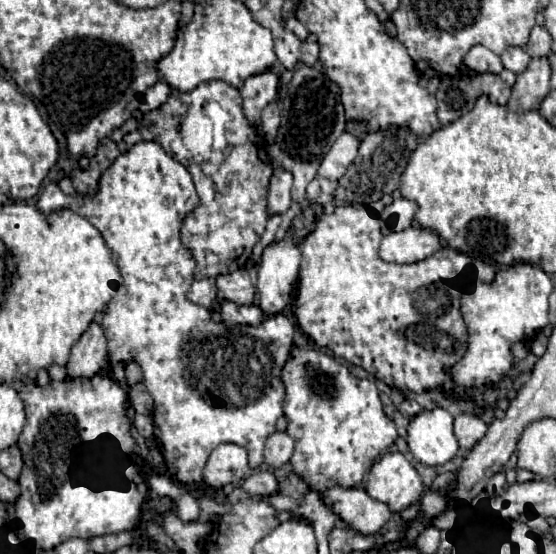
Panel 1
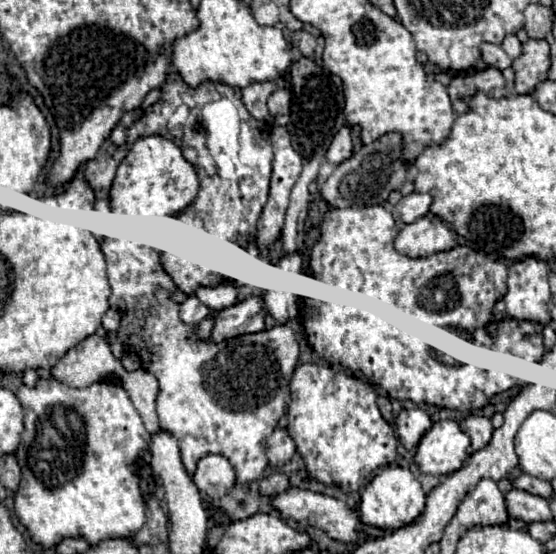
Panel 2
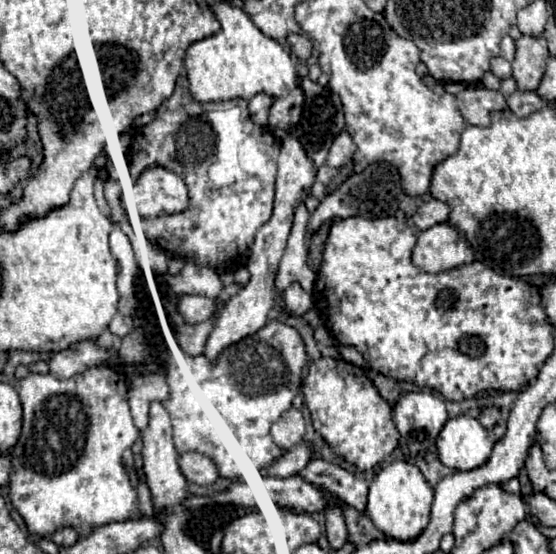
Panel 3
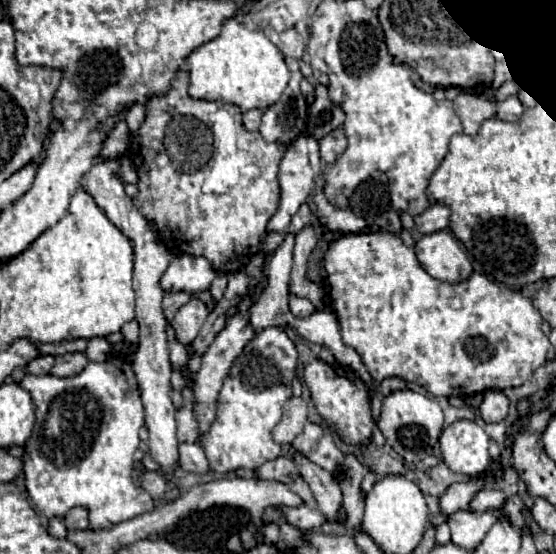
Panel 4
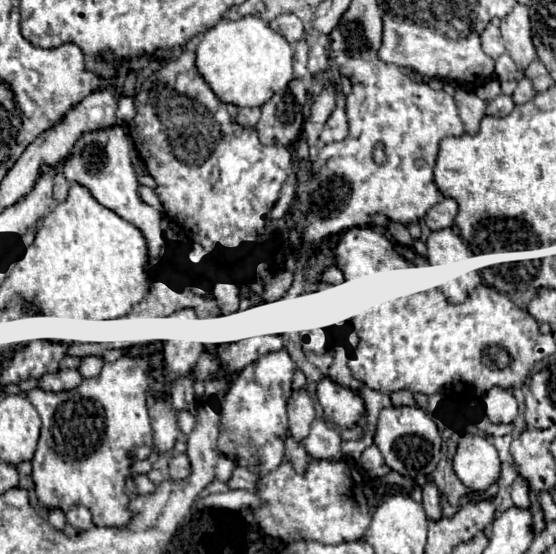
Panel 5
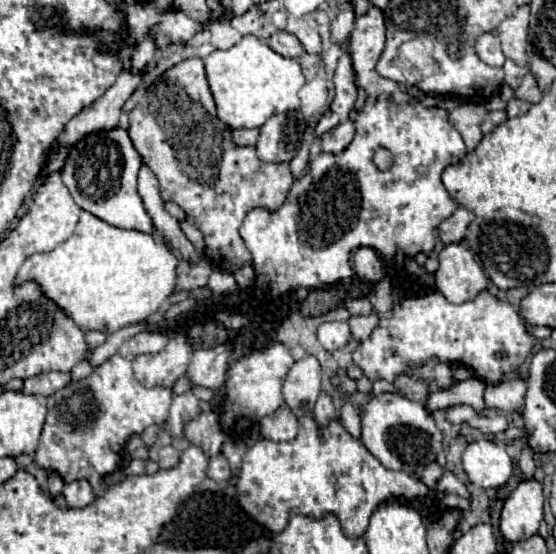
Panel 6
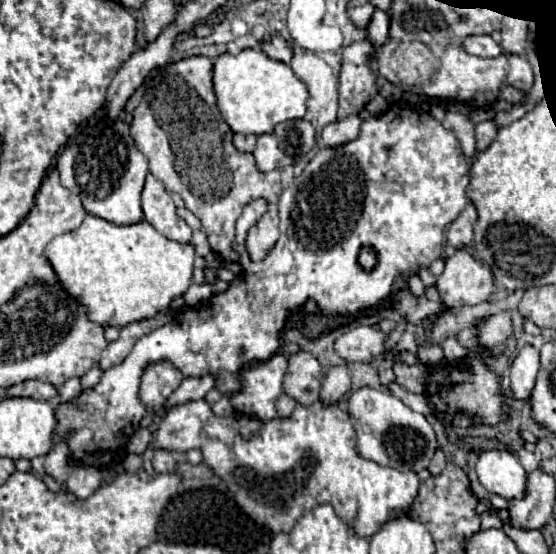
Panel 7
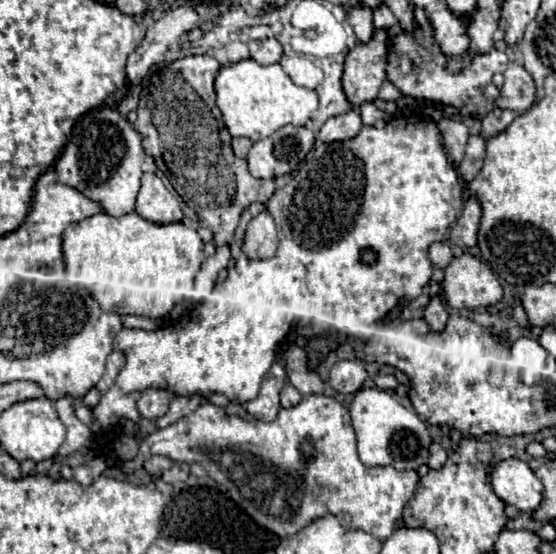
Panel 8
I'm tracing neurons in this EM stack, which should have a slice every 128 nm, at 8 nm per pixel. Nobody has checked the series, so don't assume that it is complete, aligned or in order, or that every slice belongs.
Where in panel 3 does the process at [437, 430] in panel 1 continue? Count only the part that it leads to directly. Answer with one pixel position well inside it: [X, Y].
[463, 445]

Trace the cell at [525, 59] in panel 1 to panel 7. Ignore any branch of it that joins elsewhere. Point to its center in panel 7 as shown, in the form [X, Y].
[477, 46]

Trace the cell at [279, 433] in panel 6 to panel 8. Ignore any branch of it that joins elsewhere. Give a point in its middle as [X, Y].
[290, 397]

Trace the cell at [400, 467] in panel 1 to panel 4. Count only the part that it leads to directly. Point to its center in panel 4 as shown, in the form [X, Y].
[395, 517]

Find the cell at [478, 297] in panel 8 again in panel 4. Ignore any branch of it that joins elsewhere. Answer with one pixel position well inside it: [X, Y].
[441, 255]

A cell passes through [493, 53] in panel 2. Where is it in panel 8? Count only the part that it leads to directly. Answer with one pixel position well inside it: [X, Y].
[518, 94]

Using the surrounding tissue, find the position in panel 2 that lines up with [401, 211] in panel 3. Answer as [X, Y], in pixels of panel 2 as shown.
[397, 205]

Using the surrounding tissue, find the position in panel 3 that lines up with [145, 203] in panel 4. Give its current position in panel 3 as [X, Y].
[149, 202]

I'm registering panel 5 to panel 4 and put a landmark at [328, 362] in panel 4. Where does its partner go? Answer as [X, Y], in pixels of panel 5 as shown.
[330, 377]

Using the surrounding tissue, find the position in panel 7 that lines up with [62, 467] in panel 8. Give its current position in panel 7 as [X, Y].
[59, 466]

